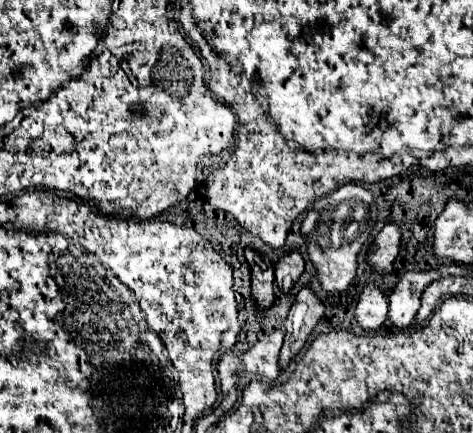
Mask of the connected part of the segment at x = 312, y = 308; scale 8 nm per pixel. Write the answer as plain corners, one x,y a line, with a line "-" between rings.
302,288
296,294
296,302
290,308
290,314
288,314
288,320
286,320
284,346
282,346
280,356
278,356
280,370
286,370
290,360
302,350
308,334
314,330
314,326
318,324
322,314
324,314
324,306
316,298
316,294
308,288

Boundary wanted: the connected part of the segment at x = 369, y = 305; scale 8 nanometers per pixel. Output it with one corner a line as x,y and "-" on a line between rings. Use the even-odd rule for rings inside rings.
376,284
364,286
354,310
358,326
364,330
378,330
384,324
386,314
388,314
388,296
382,290
378,290

